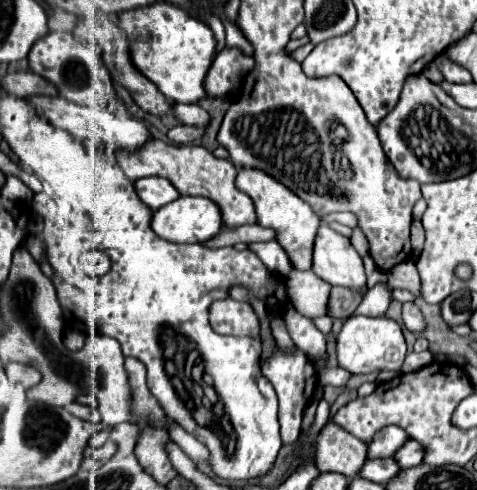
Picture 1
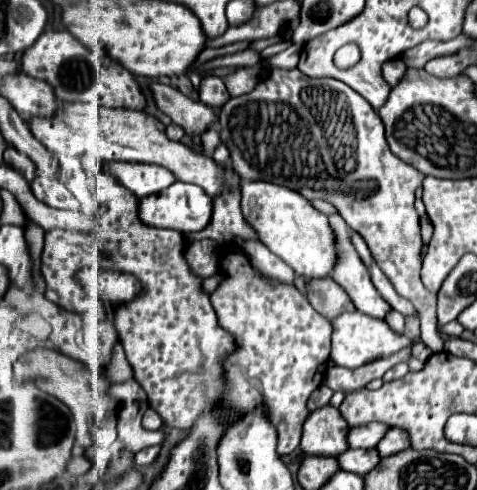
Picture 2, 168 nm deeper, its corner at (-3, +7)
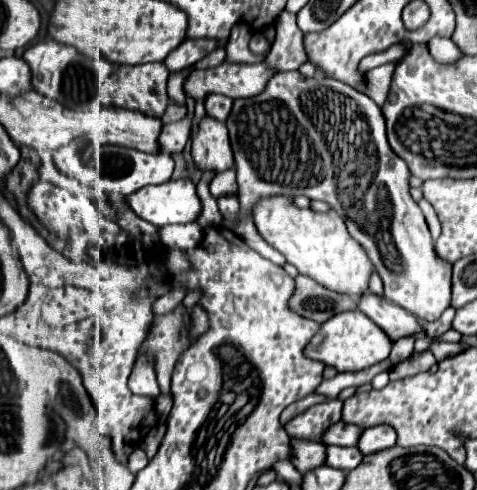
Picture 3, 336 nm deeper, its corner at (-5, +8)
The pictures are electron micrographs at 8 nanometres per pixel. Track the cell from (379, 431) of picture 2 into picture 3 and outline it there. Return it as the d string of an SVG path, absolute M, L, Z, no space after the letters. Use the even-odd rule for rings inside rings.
M337 422L331 428L327 428L321 436L321 442L325 446L357 446L357 436L361 436L361 428L345 422Z

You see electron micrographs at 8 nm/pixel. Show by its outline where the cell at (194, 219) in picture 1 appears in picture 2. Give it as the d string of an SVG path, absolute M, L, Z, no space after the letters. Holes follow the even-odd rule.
M175 181L171 189L165 189L163 193L143 197L139 201L139 217L143 223L153 227L175 229L179 233L195 233L195 231L203 231L211 223L213 201L211 197L207 197L207 193L203 193L203 189L199 189L199 185Z

